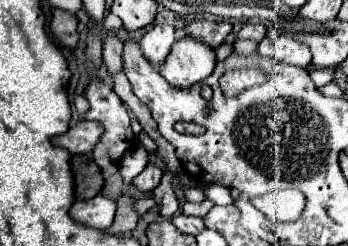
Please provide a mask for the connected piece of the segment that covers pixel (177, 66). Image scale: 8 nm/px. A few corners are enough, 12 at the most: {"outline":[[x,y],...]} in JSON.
{"outline":[[191,36],[173,44],[159,74],[189,88],[213,72],[215,52]]}

